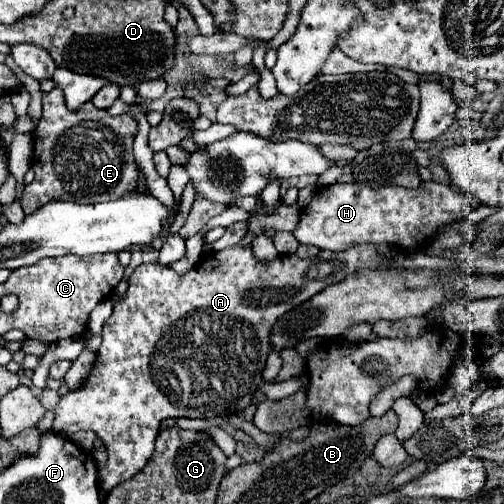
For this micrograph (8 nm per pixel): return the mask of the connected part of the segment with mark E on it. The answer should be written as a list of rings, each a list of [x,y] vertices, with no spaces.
[[[56,87],[50,93],[44,93],[42,98],[42,116],[36,126],[34,135],[34,147],[38,153],[42,153],[42,169],[36,171],[36,179],[26,185],[24,197],[22,197],[22,209],[26,215],[32,215],[36,209],[40,209],[44,203],[52,199],[66,199],[76,203],[102,203],[120,199],[122,195],[134,191],[138,187],[138,165],[134,161],[132,143],[138,131],[138,123],[132,115],[118,115],[112,117],[104,109],[96,109],[90,101],[84,103],[80,111],[70,111],[64,105],[62,91]]]

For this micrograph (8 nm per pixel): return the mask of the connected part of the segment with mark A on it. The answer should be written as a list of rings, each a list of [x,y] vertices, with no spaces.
[[[238,243],[238,245],[232,245],[232,247],[226,247],[222,251],[212,251],[208,255],[204,255],[188,273],[184,275],[178,275],[176,271],[172,271],[170,267],[164,267],[164,265],[138,265],[134,269],[134,273],[128,277],[128,293],[124,297],[124,301],[116,303],[114,305],[114,311],[112,315],[108,317],[108,321],[104,323],[104,329],[102,329],[102,345],[98,349],[98,357],[96,357],[96,363],[92,365],[92,371],[84,383],[84,387],[76,389],[76,391],[70,391],[66,393],[58,407],[56,407],[56,419],[54,419],[54,425],[52,429],[62,435],[74,435],[76,431],[94,431],[102,443],[106,445],[108,449],[108,461],[106,461],[106,467],[100,469],[100,489],[104,493],[108,493],[112,487],[116,487],[118,483],[130,479],[132,475],[136,475],[146,463],[148,459],[152,457],[152,451],[154,451],[154,439],[158,435],[158,427],[164,419],[168,417],[198,417],[198,419],[212,419],[212,417],[220,417],[220,415],[232,415],[232,413],[238,413],[242,411],[244,407],[248,407],[254,399],[254,393],[258,391],[260,383],[262,383],[262,371],[264,371],[264,365],[266,365],[266,359],[268,359],[268,353],[272,349],[272,341],[270,341],[270,333],[272,333],[272,327],[274,323],[290,309],[298,307],[302,301],[308,301],[310,297],[314,297],[316,293],[320,293],[326,285],[332,285],[332,283],[338,283],[340,279],[344,279],[346,275],[350,273],[356,273],[360,269],[378,269],[378,265],[382,263],[384,259],[376,253],[376,245],[368,243],[368,245],[356,245],[356,247],[350,247],[346,251],[340,251],[340,253],[334,253],[334,251],[320,251],[314,259],[300,259],[298,255],[278,255],[274,261],[266,263],[266,261],[258,261],[254,251],[252,251],[252,245],[250,243]]]

